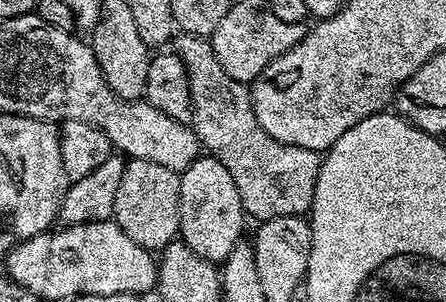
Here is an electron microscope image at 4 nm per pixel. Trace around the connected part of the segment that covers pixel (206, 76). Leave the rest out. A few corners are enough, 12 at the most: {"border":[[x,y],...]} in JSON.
{"border":[[178,34],[191,126],[250,220],[304,216],[322,152],[275,141],[203,35]]}

